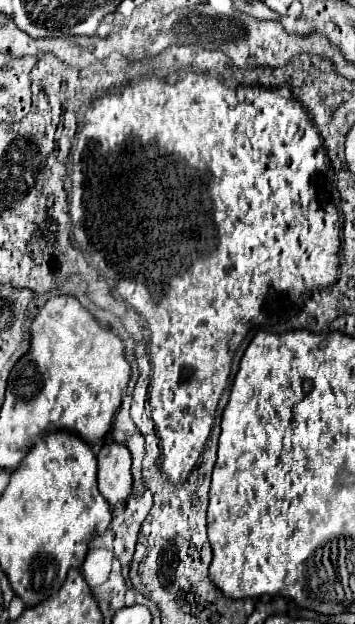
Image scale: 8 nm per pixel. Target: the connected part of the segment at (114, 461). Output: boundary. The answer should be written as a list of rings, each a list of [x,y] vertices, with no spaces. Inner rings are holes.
[[[106,442],[98,452],[98,486],[102,496],[114,506],[126,502],[132,490],[132,454],[120,442]]]

